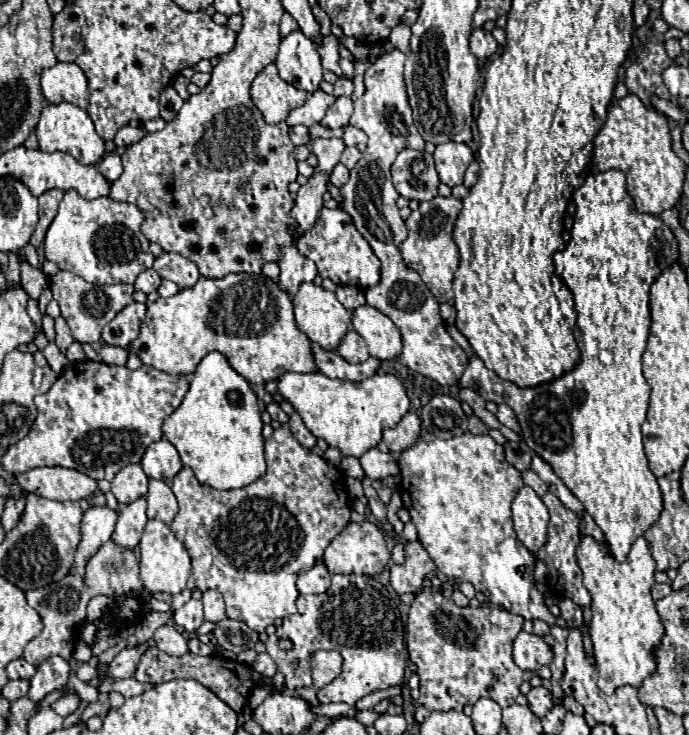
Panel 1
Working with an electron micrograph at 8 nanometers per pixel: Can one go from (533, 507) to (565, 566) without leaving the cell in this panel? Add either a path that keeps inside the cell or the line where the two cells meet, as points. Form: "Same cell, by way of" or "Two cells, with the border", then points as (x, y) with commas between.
Two cells, with the border (536, 554), (538, 554), (538, 551), (548, 542), (549, 539), (547, 528), (550, 516), (548, 508), (546, 507), (546, 505), (544, 505), (542, 498)

